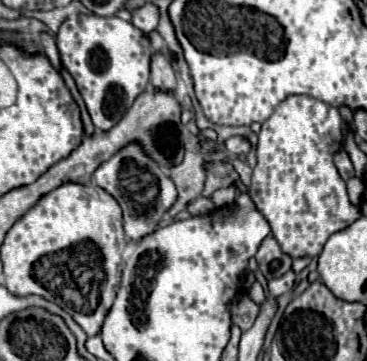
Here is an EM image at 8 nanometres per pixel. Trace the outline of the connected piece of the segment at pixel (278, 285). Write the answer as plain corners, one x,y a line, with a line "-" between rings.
288,271
286,275
282,275
282,277
278,277
278,279
270,279
270,281
268,281
268,291
270,291
270,295
272,295
272,297
278,297
278,295
290,291
290,289
294,287
294,277
296,277
296,273
294,273
294,271

